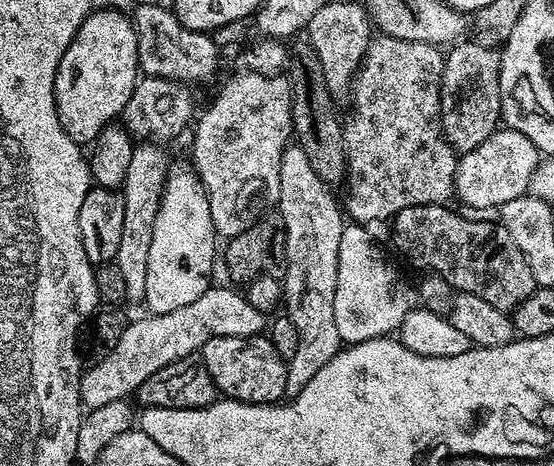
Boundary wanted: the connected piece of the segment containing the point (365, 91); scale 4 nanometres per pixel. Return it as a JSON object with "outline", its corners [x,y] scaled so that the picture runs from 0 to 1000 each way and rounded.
{"outline":[[[691,71],[668,88],[634,187],[637,247],[619,270],[630,399],[623,425],[619,416],[619,451],[639,479],[668,481],[693,468],[697,474],[727,446],[749,438],[803,438],[812,431],[809,425],[819,423],[818,388],[829,333],[796,279],[796,157],[801,144],[798,109],[787,99],[720,86]]]}

